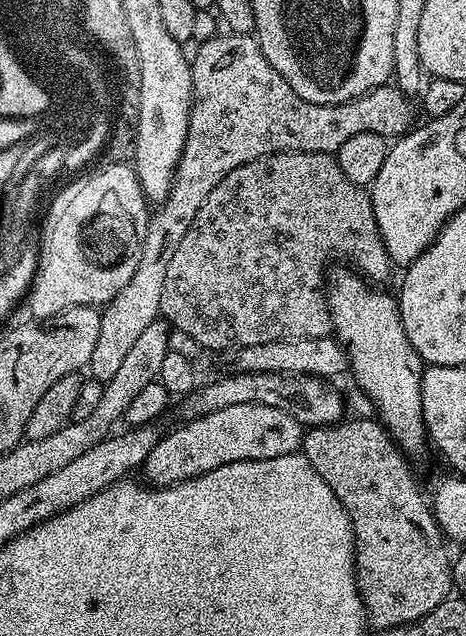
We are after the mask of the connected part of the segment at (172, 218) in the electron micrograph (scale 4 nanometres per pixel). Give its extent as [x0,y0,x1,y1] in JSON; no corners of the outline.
[90,35,416,383]

